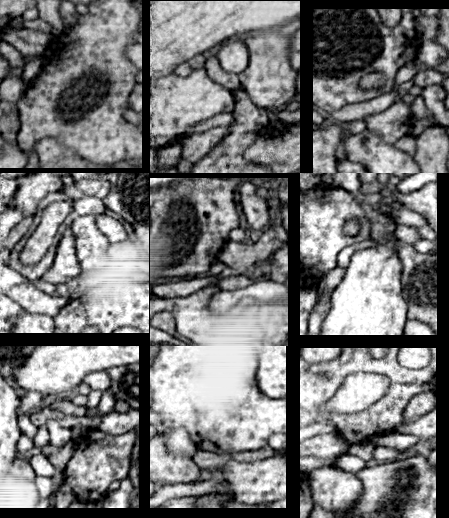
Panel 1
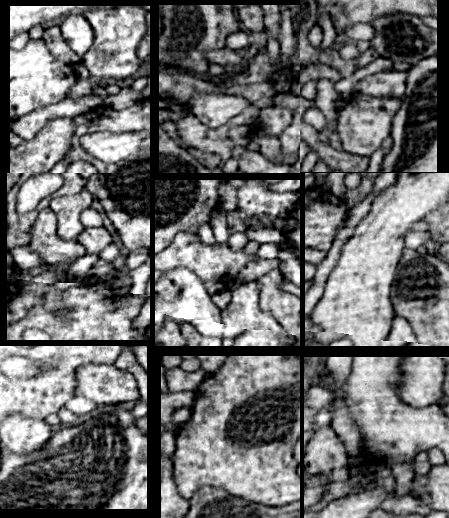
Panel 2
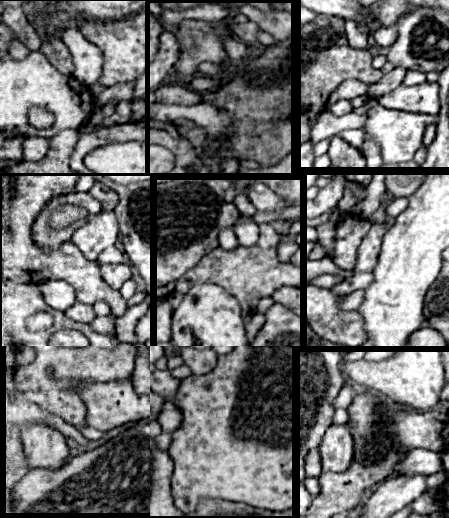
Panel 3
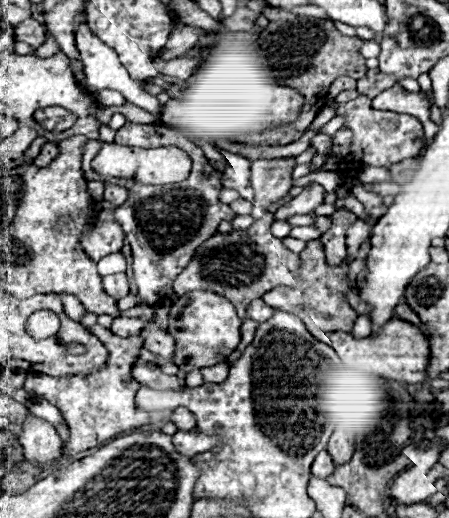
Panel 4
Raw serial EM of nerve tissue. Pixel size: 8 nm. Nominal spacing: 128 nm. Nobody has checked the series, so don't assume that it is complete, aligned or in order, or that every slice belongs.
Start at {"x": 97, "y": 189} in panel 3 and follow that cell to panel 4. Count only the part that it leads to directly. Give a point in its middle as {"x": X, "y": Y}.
{"x": 116, "y": 194}

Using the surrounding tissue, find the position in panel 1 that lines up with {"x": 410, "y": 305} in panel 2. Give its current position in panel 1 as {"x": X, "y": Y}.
{"x": 424, "y": 304}

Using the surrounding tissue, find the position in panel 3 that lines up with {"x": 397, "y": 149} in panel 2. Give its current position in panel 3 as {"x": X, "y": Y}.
{"x": 436, "y": 155}

